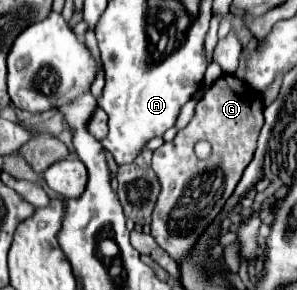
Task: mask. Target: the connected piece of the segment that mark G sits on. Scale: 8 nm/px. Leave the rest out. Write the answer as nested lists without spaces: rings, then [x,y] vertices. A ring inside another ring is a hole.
[[[223,74],[197,102],[195,116],[191,122],[177,132],[177,136],[171,142],[165,142],[153,152],[153,172],[157,174],[157,180],[161,184],[159,200],[153,210],[153,222],[151,222],[151,236],[157,240],[157,244],[179,264],[189,254],[191,248],[195,248],[195,240],[199,234],[205,232],[205,228],[215,220],[215,216],[223,210],[223,204],[231,198],[235,186],[239,184],[243,176],[243,168],[251,162],[251,156],[255,154],[255,140],[259,138],[259,128],[263,126],[263,104],[261,94],[255,92],[249,84],[243,84],[231,74]],[[199,140],[207,140],[213,148],[211,156],[207,160],[197,160],[193,146]]]

